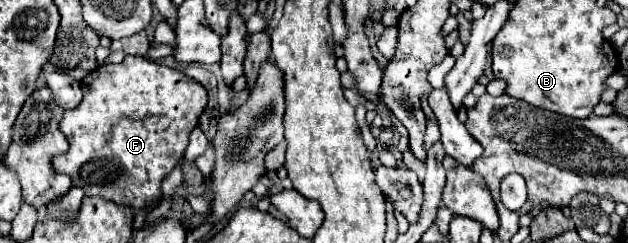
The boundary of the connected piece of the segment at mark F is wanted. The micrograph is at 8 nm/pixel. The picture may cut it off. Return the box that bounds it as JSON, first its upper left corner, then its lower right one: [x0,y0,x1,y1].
[52,56,208,210]

